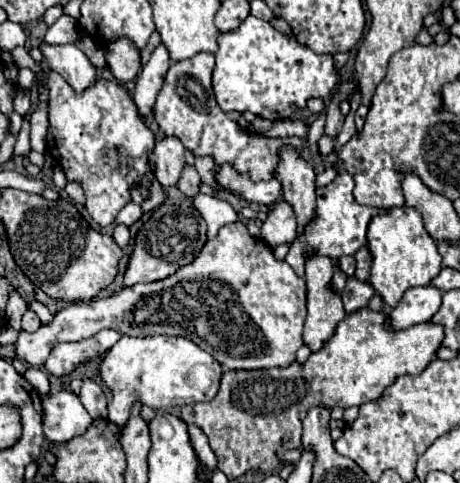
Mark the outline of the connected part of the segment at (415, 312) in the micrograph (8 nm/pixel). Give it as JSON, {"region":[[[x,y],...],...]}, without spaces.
{"region":[[[434,285],[412,287],[404,293],[404,299],[398,307],[390,309],[388,327],[390,329],[406,329],[424,321],[430,321],[440,309],[442,293]]]}

